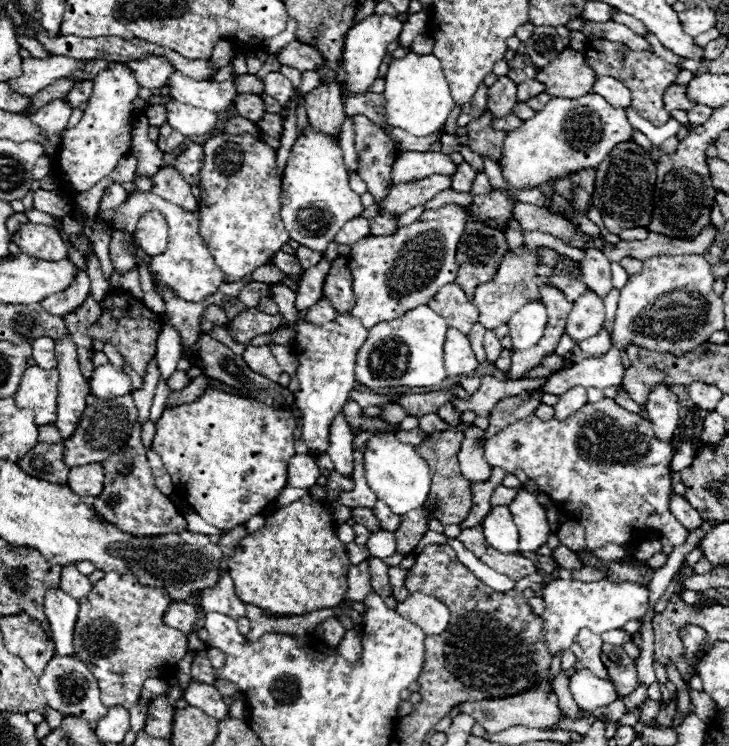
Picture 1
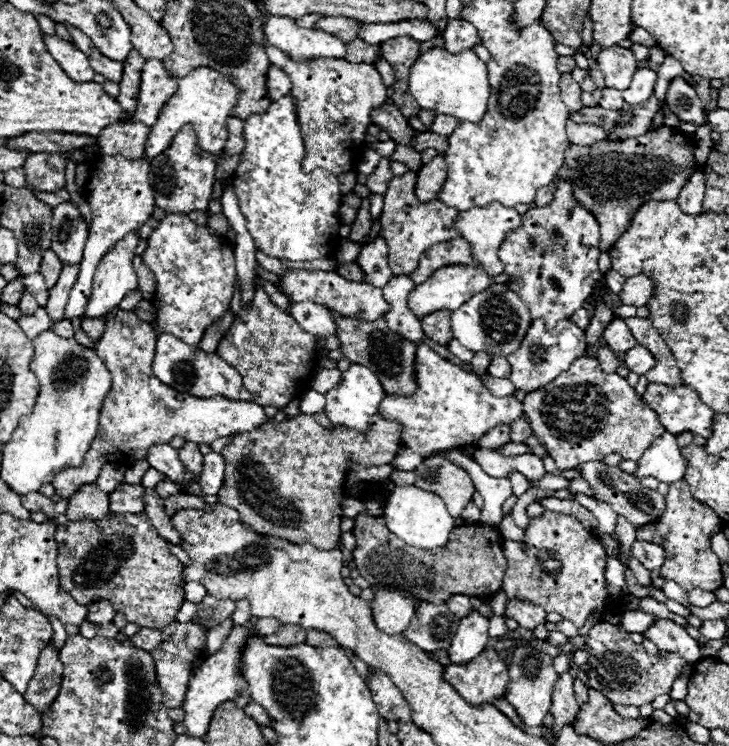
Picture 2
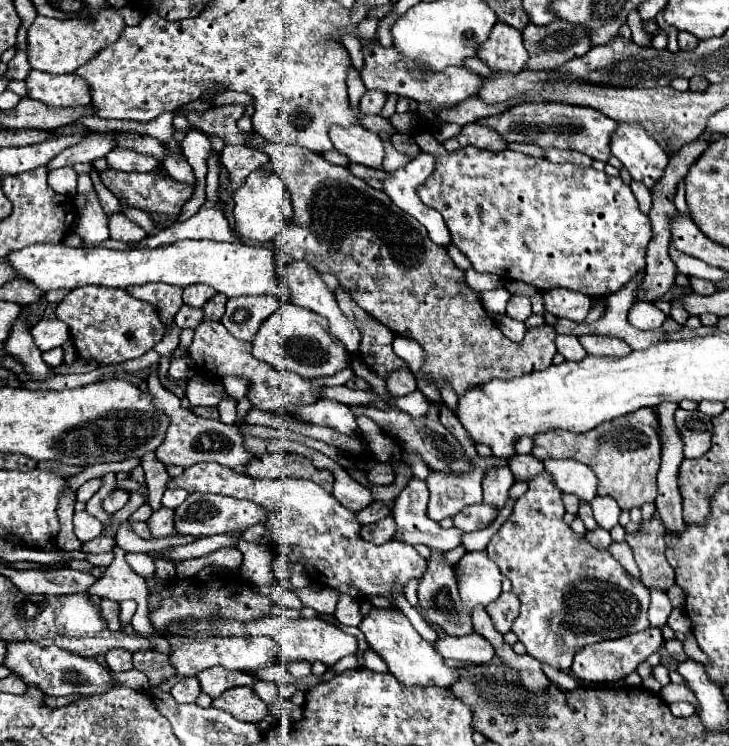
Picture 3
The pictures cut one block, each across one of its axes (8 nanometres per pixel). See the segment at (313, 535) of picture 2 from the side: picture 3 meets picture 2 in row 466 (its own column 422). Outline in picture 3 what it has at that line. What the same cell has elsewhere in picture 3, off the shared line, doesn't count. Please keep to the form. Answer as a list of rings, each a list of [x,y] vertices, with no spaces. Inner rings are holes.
[[[230,104],[186,116],[196,130],[218,136],[224,144],[252,146],[270,156],[274,170],[292,194],[294,206],[292,224],[274,238],[276,248],[294,260],[306,260],[322,274],[334,274],[344,290],[348,286],[350,298],[372,318],[394,334],[416,340],[426,352],[424,370],[438,388],[442,382],[450,382],[460,396],[466,388],[494,378],[516,378],[552,364],[554,338],[558,336],[552,326],[528,330],[524,344],[508,342],[482,308],[480,292],[466,284],[464,270],[454,266],[444,246],[428,238],[426,228],[416,218],[386,200],[382,190],[368,186],[342,166],[326,162],[316,152],[292,144],[250,144],[248,134],[236,126],[244,112],[244,104]]]

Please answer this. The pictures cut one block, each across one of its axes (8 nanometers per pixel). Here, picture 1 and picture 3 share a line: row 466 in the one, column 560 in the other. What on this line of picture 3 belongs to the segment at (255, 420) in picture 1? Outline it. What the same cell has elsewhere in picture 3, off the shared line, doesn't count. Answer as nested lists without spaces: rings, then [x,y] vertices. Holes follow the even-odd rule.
[[[418,130],[414,140],[422,150],[436,156],[436,168],[418,188],[418,196],[426,206],[444,216],[452,244],[468,256],[474,270],[520,280],[538,290],[568,288],[590,298],[606,298],[618,292],[646,266],[644,256],[652,236],[650,218],[638,210],[630,186],[620,178],[610,178],[594,168],[580,170],[572,164],[552,164],[546,158],[532,158],[512,150],[488,152],[464,148],[448,152],[428,130]]]

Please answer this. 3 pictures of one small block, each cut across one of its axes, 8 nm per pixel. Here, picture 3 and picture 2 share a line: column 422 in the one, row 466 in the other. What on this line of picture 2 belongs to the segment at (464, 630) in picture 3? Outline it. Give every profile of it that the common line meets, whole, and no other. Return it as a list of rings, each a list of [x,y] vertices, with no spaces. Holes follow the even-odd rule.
[[[602,460],[600,462],[584,462],[584,466],[576,466],[576,470],[584,476],[584,480],[590,484],[594,500],[598,502],[606,502],[608,506],[612,506],[618,514],[626,516],[630,524],[634,524],[636,528],[656,522],[662,512],[664,512],[664,496],[658,490],[650,490],[644,488],[640,484],[638,478],[634,478],[634,474],[628,474],[624,470],[620,470],[618,466],[606,466]]]

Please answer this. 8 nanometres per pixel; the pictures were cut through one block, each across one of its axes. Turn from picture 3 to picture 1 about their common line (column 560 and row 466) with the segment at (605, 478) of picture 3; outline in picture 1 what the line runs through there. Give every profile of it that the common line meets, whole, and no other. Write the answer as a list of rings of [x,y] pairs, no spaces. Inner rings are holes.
[[[448,402],[444,406],[440,406],[436,414],[448,424],[448,430],[428,434],[426,440],[416,446],[416,452],[420,456],[428,458],[428,464],[432,466],[432,490],[428,494],[428,500],[424,502],[424,508],[432,510],[432,518],[436,518],[444,526],[448,526],[448,524],[460,524],[470,514],[470,508],[472,508],[470,486],[472,484],[460,474],[460,468],[458,468],[458,452],[460,452],[460,444],[464,438],[464,432],[456,430],[456,426],[462,424],[460,412],[452,406],[452,402]]]

